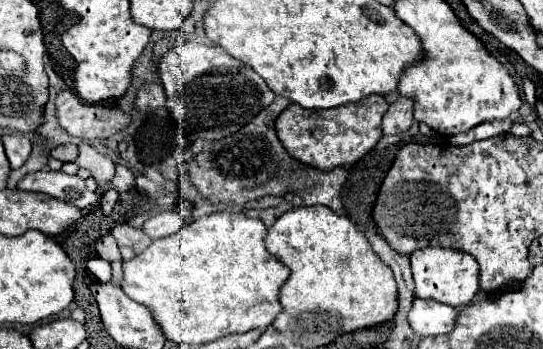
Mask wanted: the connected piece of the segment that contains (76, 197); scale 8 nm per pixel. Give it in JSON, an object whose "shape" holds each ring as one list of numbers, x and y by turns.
{"shape":[[62,170,30,172,18,182,18,188,28,190,28,192,44,192,48,196,54,196,54,198,64,200,78,208,86,208,86,206,98,202,98,196,86,188,86,184,80,176,76,176,76,174,70,176,70,174,64,174]]}

